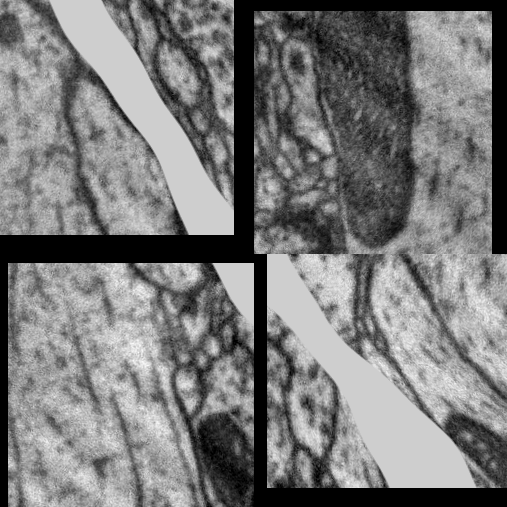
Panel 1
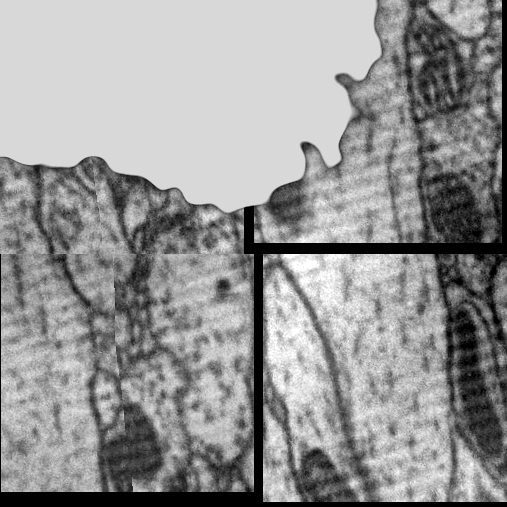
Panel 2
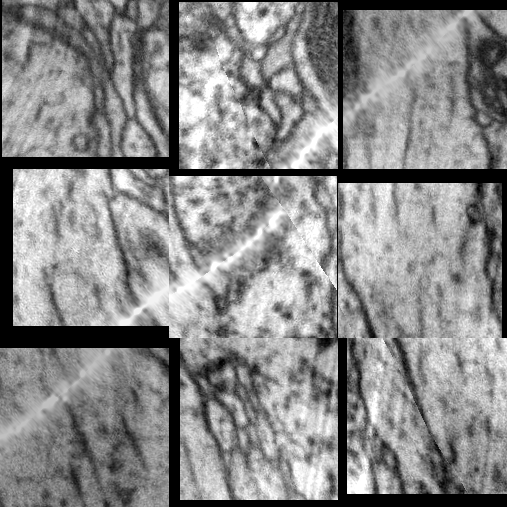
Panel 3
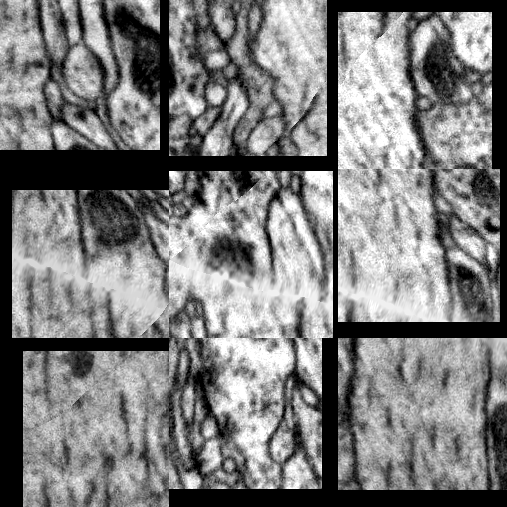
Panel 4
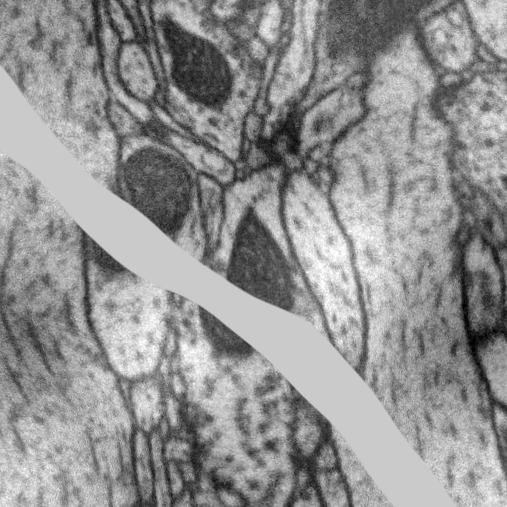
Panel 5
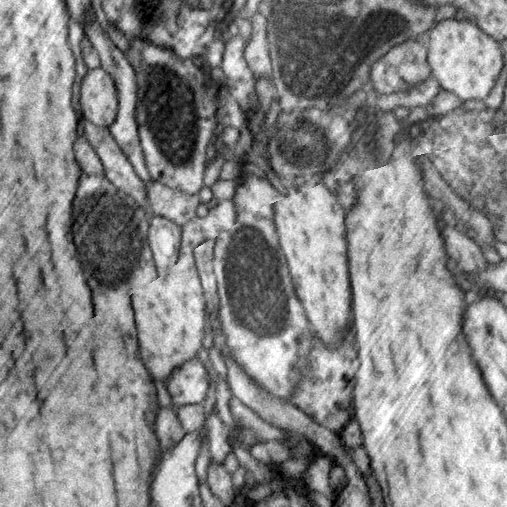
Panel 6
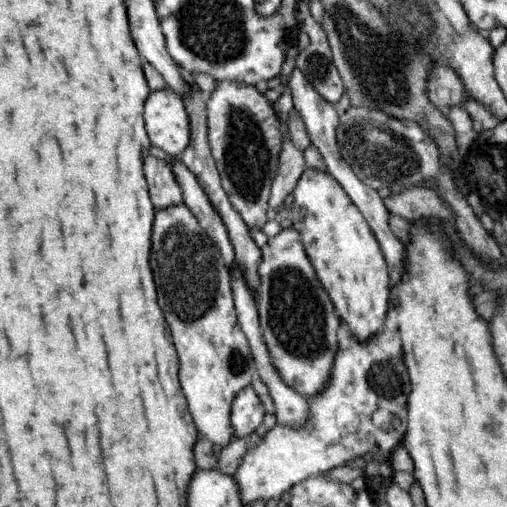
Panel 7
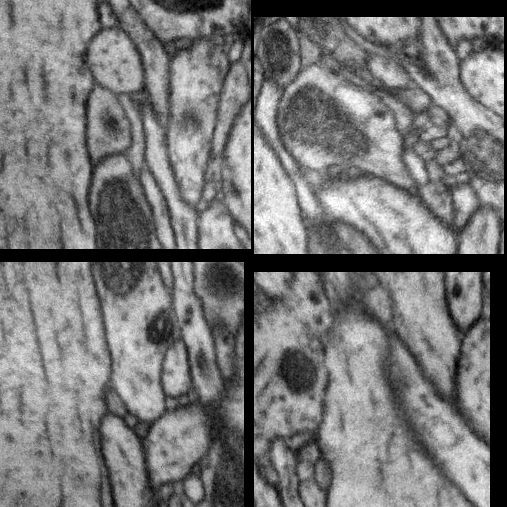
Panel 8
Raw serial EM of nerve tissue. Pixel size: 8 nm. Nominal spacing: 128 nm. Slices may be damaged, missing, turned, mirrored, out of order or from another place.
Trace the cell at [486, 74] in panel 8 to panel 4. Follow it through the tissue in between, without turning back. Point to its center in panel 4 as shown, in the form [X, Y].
[478, 26]

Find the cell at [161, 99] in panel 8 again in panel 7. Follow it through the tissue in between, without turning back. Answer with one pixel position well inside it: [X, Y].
[150, 42]

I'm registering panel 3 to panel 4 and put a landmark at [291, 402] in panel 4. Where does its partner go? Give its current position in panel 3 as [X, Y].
[379, 471]

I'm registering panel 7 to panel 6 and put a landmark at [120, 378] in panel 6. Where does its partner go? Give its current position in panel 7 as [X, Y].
[165, 416]

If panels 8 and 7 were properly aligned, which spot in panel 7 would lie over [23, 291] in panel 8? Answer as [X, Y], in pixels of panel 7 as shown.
[91, 335]

